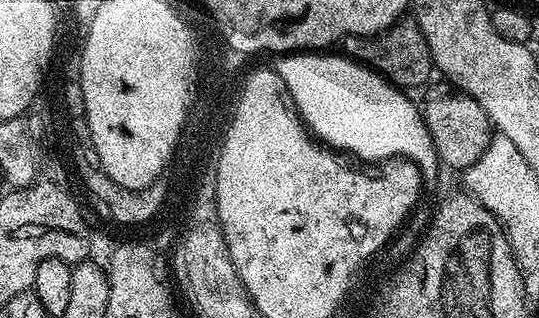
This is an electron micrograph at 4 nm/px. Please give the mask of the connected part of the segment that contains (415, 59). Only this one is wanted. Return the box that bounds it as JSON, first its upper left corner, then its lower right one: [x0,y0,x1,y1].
[342,17,433,89]

